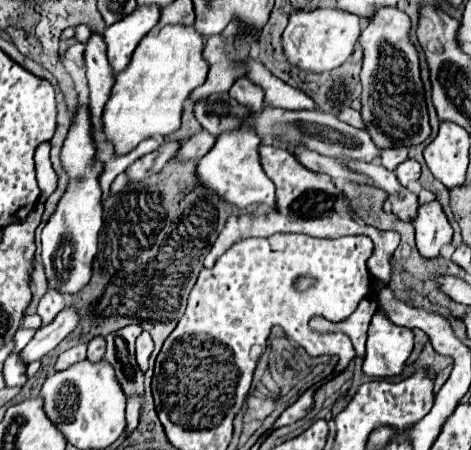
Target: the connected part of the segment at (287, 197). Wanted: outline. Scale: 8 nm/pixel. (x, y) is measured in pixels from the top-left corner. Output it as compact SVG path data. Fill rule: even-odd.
M260 145L260 163L264 173L274 181L276 185L276 203L278 209L274 213L268 213L264 217L232 217L228 219L224 231L218 235L216 243L212 245L210 253L204 259L206 267L212 267L216 259L226 253L236 241L250 237L268 238L276 233L306 233L312 237L326 237L336 239L344 235L368 235L374 241L374 253L368 259L368 269L374 277L388 281L390 279L390 257L394 249L400 243L400 235L396 231L380 231L370 225L362 225L354 219L352 207L348 207L348 199L344 199L344 193L340 193L328 175L314 173L310 169L300 167L296 161L296 155L274 145Z

